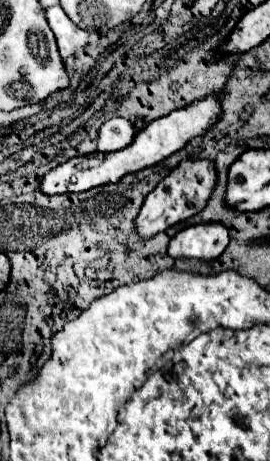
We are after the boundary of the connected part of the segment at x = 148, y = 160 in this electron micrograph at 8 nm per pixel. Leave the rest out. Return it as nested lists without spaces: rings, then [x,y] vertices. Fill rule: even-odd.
[[[213,93],[207,95],[203,99],[193,101],[187,107],[181,107],[177,111],[171,111],[169,115],[155,119],[151,123],[147,123],[135,137],[135,141],[115,153],[89,153],[89,155],[81,155],[81,157],[73,157],[67,163],[55,167],[53,171],[49,171],[43,177],[41,183],[41,191],[47,195],[61,195],[61,193],[77,193],[77,191],[89,191],[93,187],[99,185],[107,185],[107,183],[117,183],[123,175],[129,175],[133,171],[141,171],[145,167],[151,167],[155,163],[161,163],[163,159],[167,159],[171,153],[175,153],[177,149],[185,147],[191,139],[205,135],[215,123],[217,119],[223,115],[223,107],[221,107],[221,93]]]

